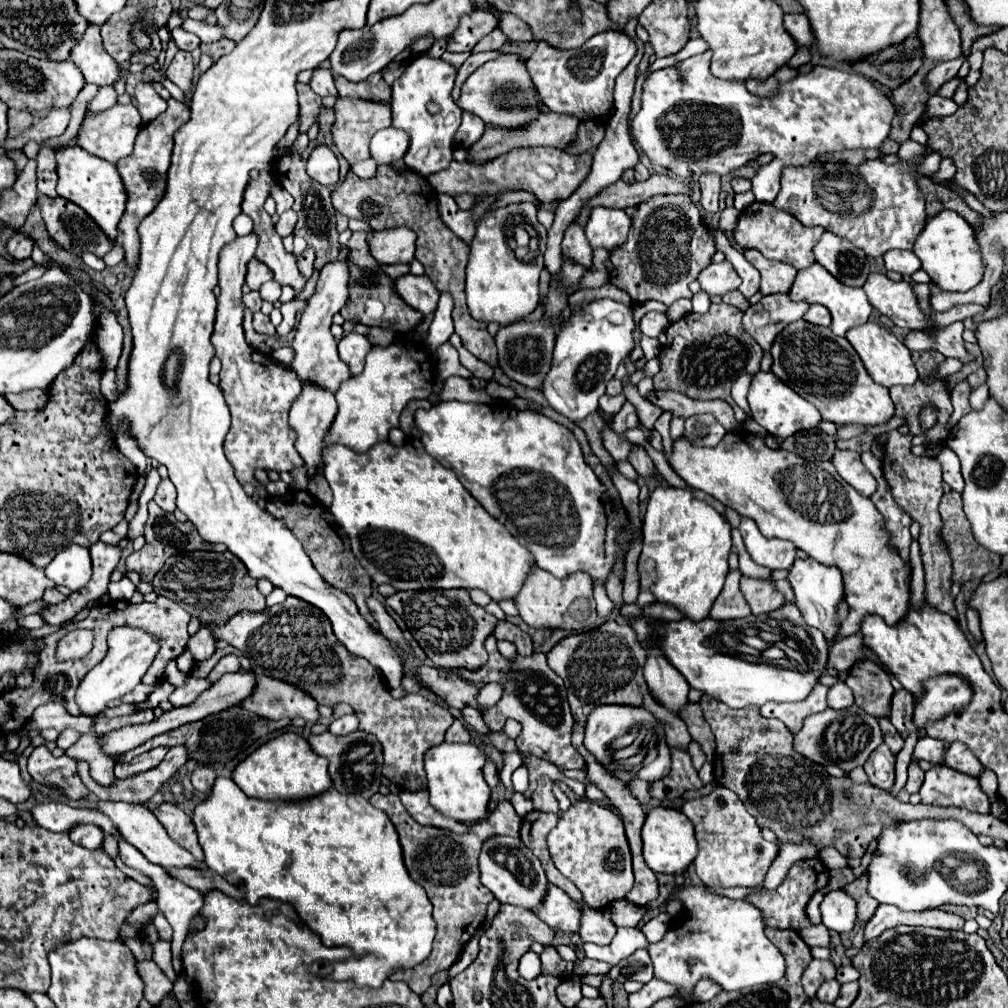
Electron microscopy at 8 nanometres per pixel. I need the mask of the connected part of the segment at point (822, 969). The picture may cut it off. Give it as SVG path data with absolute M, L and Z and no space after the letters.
M811 960L811 964L805 968L803 972L803 988L805 988L805 994L809 998L815 996L819 984L823 980L829 980L829 978L835 978L835 966L831 964L831 960Z

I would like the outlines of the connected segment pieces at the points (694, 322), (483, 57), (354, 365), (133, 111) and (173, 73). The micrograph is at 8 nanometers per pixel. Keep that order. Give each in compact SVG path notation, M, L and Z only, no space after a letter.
M721 302L711 304L707 314L689 314L679 322L673 322L669 326L671 344L663 346L659 354L661 370L653 378L655 390L687 392L689 398L697 400L725 400L735 410L735 418L745 422L745 412L731 398L731 386L741 374L759 372L761 348L747 332L743 332L741 318L743 312L739 308Z
M492 50L471 54L471 56L462 64L457 71L455 85L452 92L452 98L456 102L461 94L461 87L465 80L472 74L478 67L485 62L499 57L503 52L501 50Z
M349 332L339 342L339 356L349 366L351 374L361 374L369 350L371 350L371 342L367 340L367 336L357 332Z
M115 104L113 108L98 113L87 109L86 117L80 128L79 146L83 150L91 152L93 156L109 160L111 164L117 164L123 156L131 156L133 144L135 144L135 136L137 136L137 132L141 128L141 116L139 116L139 110L133 104L127 104L127 106Z
M179 50L167 70L167 78L177 84L183 92L191 92L193 90L193 56L189 52Z

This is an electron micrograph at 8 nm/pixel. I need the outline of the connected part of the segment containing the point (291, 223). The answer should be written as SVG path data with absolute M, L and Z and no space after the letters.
M287 210L287 212L283 212L283 214L279 216L279 222L277 222L275 230L277 230L277 234L279 234L281 238L285 238L285 236L293 234L295 224L297 224L297 214L295 214L295 210Z

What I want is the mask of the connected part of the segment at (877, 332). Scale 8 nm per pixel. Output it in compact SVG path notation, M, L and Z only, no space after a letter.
M869 322L869 324L863 324L863 326L857 326L857 328L851 328L847 332L847 340L855 346L855 350L859 352L869 376L885 386L885 388L891 388L895 384L903 384L903 386L911 386L917 382L919 374L915 370L915 364L911 360L911 350L907 350L907 346L895 336L891 334L891 330L887 330L885 326L879 326L875 322Z

